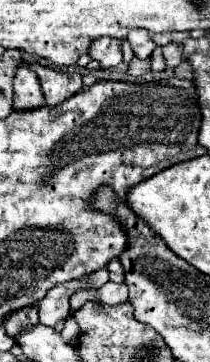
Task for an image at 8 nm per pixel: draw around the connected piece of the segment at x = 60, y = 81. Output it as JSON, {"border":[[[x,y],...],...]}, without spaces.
{"border":[[[32,64],[32,70],[38,74],[42,92],[46,96],[48,106],[56,106],[76,94],[82,88],[82,76],[76,72],[68,70],[56,70],[56,68],[46,68],[40,64]]]}

